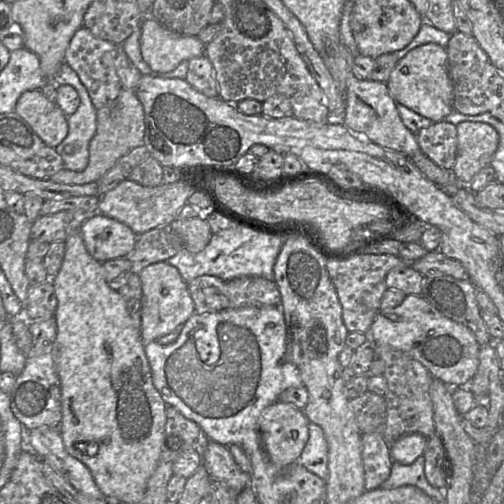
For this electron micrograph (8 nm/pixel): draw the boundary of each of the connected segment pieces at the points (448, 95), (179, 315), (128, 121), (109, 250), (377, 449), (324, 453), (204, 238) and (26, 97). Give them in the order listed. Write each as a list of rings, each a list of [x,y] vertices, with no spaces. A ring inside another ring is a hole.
[[[427,43],[409,51],[397,62],[386,84],[395,102],[434,123],[443,121],[454,111],[447,51],[438,44]]]
[[[167,261],[156,262],[145,267],[140,273],[142,286],[141,337],[143,342],[157,341],[160,337],[172,333],[179,325],[184,325],[195,312],[193,299],[179,270]]]
[[[122,89],[118,97],[97,111],[97,130],[89,144],[89,163],[84,171],[62,169],[49,180],[61,184],[87,184],[97,182],[122,156],[144,144],[144,108],[135,90]]]
[[[98,212],[83,222],[79,232],[89,254],[100,263],[124,258],[134,249],[137,237],[137,234],[125,224]]]
[[[361,434],[362,462],[364,467],[365,491],[380,488],[391,473],[394,460],[390,454],[390,445],[381,434]]]
[[[308,424],[309,437],[297,462],[326,482],[328,474],[328,446],[323,430]]]
[[[176,218],[171,226],[181,238],[184,247],[192,253],[201,252],[209,243],[212,231],[205,218]]]
[[[39,90],[24,92],[17,101],[15,112],[49,147],[57,147],[68,134],[68,116]]]

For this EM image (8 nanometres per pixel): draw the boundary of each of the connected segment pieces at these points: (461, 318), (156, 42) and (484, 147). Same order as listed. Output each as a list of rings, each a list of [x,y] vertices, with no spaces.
[[[449,275],[426,276],[420,296],[445,317],[466,326],[480,346],[490,342],[491,336],[476,301],[476,287],[469,279],[460,280]]]
[[[151,16],[145,17],[140,27],[141,55],[155,72],[171,72],[182,61],[205,52],[205,44],[197,36],[172,31]]]
[[[462,122],[456,125],[458,134],[456,162],[452,169],[460,184],[468,185],[473,177],[490,162],[499,145],[497,131],[486,123]]]

